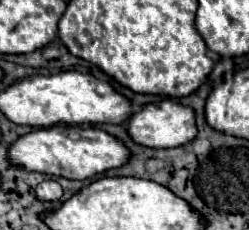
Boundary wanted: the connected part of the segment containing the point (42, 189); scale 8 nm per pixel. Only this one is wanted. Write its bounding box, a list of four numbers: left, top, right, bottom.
[36,181,62,201]

